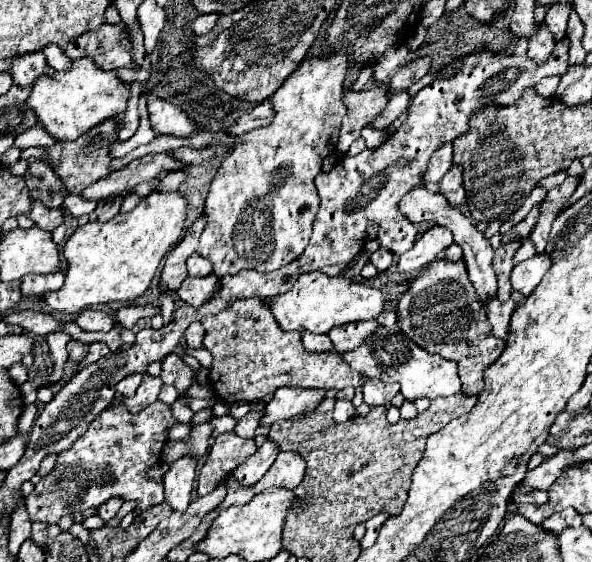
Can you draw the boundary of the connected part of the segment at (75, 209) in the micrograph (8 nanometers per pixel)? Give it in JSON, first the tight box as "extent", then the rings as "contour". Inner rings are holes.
{"extent":[61,195,97,219],"contour":[[[67,195],[67,197],[63,199],[63,205],[61,205],[61,209],[67,211],[69,215],[73,215],[75,219],[81,217],[81,215],[89,215],[89,213],[93,213],[95,207],[97,207],[97,203],[93,203],[93,201],[85,201],[85,199],[81,199],[79,195]]]}

